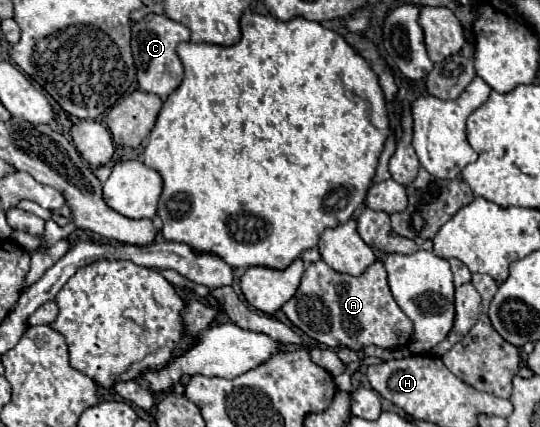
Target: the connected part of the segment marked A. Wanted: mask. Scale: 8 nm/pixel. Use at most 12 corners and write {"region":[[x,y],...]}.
{"region":[[380,258],[360,276],[324,260],[282,312],[328,348],[406,346],[412,322]]}

